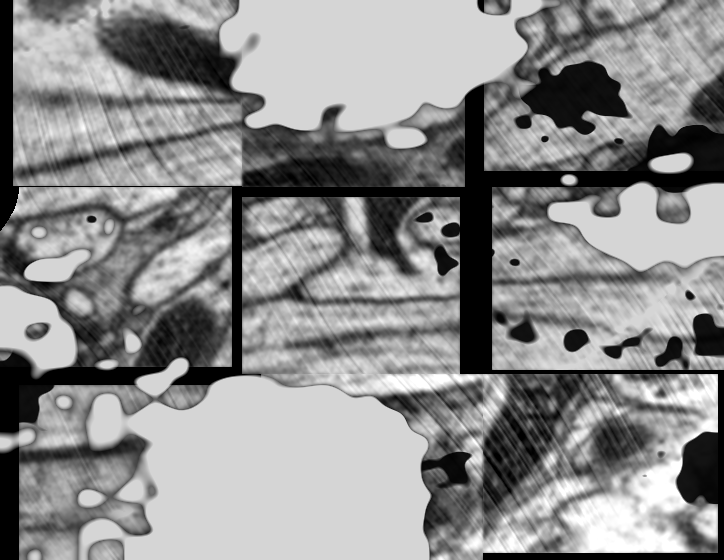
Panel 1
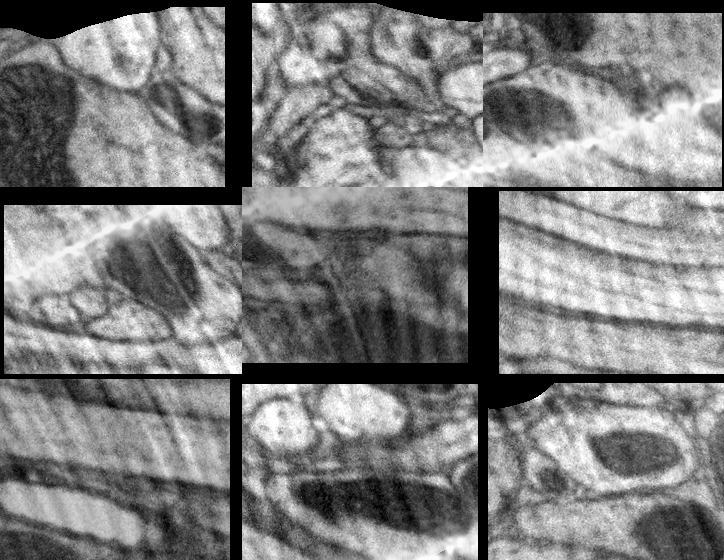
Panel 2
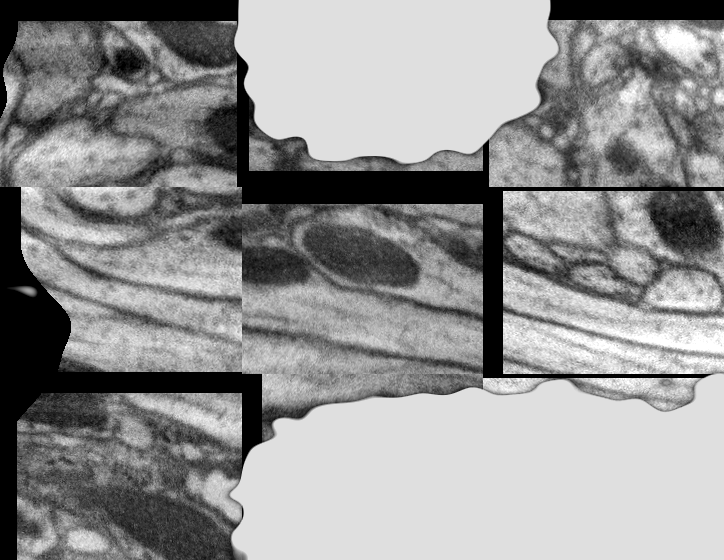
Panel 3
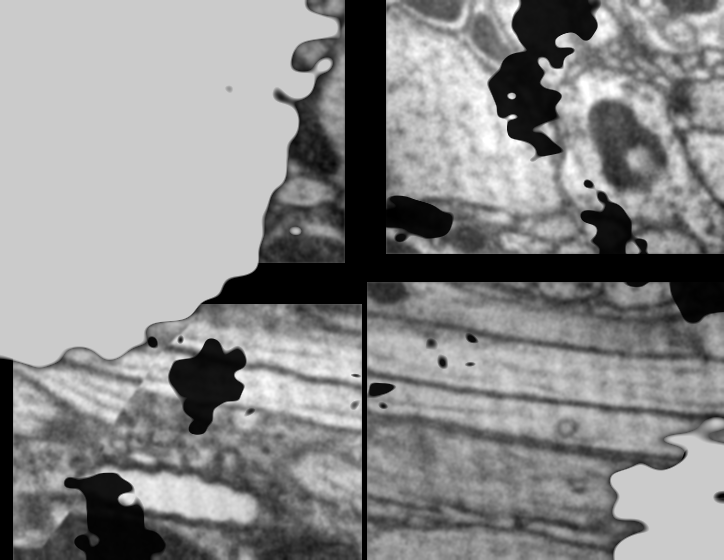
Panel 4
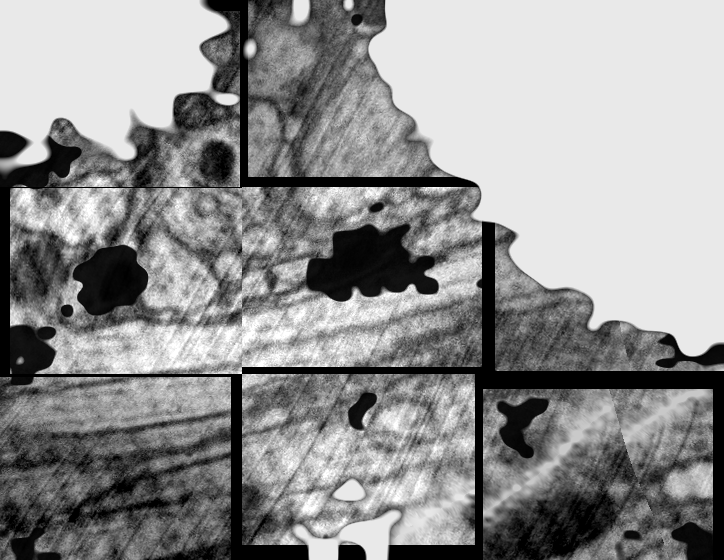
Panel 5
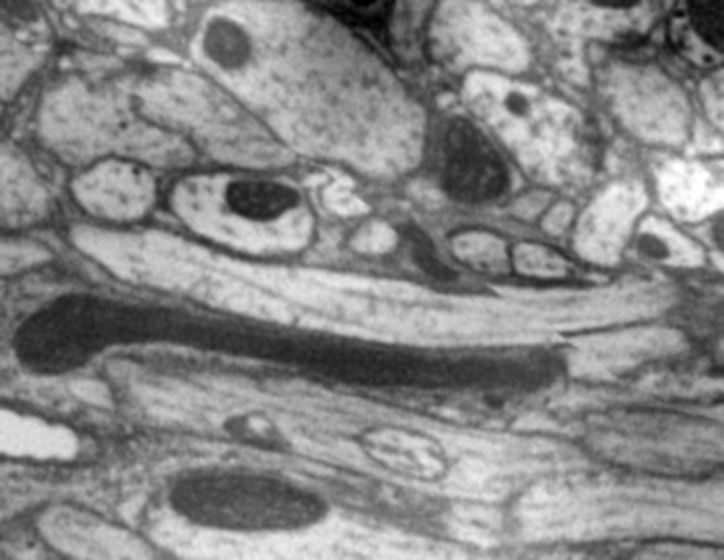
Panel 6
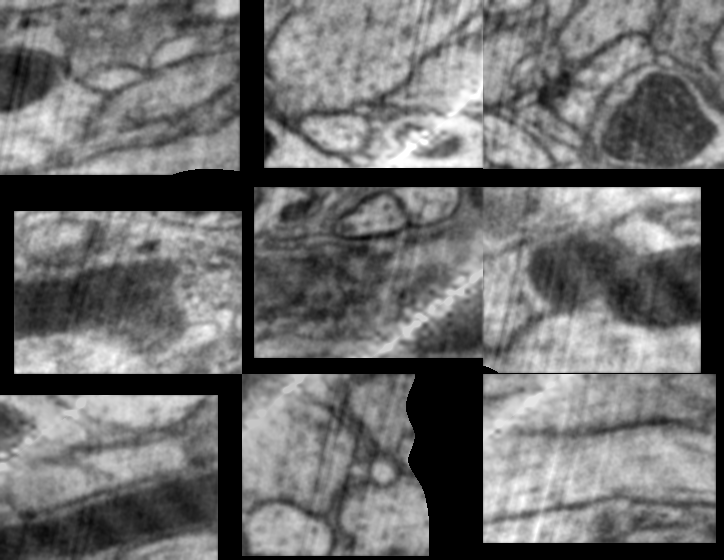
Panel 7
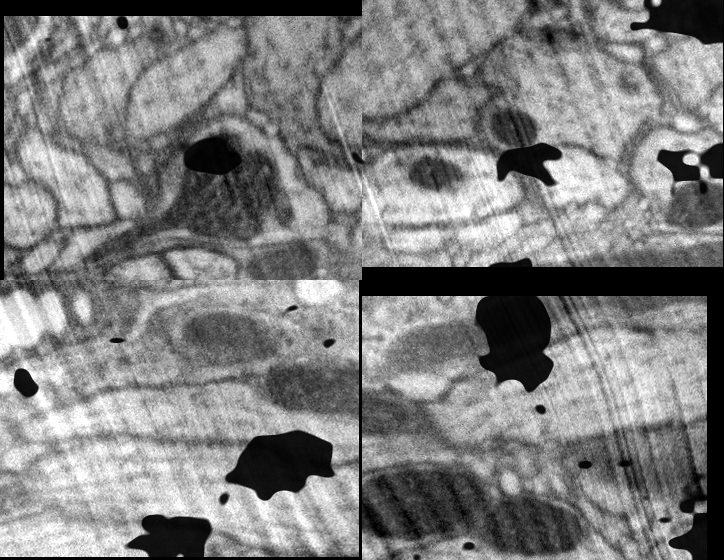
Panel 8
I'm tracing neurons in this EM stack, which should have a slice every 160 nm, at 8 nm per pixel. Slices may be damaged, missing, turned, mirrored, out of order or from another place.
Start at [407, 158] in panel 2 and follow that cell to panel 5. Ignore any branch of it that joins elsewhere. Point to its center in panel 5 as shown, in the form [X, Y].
[75, 208]

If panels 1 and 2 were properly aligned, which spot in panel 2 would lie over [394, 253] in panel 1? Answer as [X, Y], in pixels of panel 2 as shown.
[179, 361]

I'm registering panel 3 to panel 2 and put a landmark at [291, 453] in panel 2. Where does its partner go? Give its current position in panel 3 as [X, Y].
[106, 215]

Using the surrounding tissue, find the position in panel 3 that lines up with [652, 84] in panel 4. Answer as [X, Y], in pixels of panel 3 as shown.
[664, 111]

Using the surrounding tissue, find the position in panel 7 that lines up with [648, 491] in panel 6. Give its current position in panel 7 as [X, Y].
[524, 469]

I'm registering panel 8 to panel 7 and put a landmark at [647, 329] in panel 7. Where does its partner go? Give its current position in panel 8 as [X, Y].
[481, 557]

